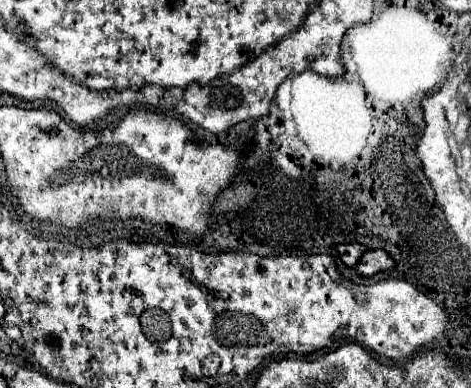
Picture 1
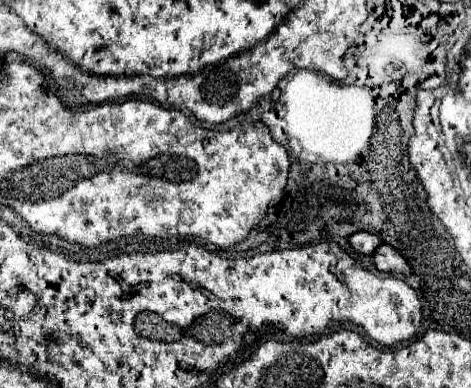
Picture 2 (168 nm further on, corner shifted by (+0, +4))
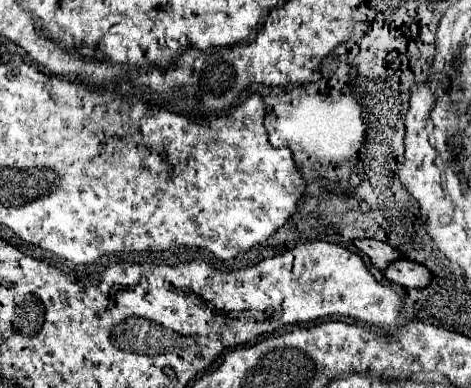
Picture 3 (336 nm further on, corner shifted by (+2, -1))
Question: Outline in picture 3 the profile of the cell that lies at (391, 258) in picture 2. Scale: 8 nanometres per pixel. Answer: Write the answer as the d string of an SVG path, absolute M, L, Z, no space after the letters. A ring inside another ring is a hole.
M396 260L396 264L390 264L384 270L384 276L404 288L426 288L432 282L432 272L426 266L410 260Z

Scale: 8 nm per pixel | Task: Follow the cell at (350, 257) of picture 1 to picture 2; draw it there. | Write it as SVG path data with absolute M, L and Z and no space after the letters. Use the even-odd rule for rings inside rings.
M358 231L358 233L354 233L354 235L348 239L348 243L350 243L350 247L352 247L356 253L360 253L360 255L372 255L374 249L376 249L382 241L380 241L380 237L376 237L376 235L370 235L370 233L366 233L366 231Z

